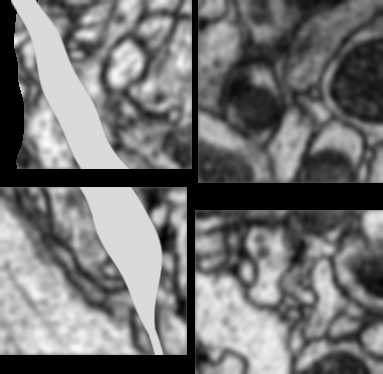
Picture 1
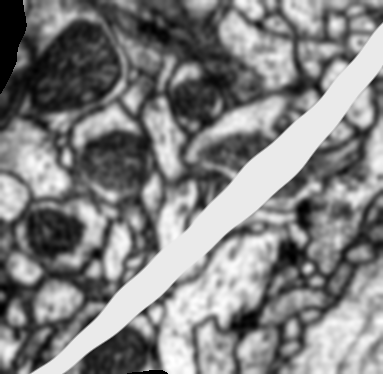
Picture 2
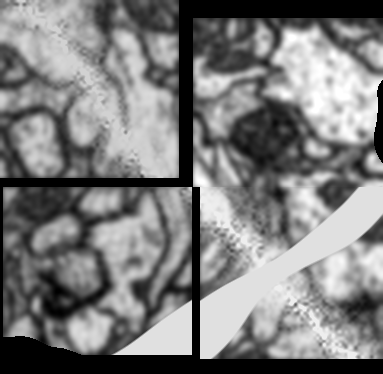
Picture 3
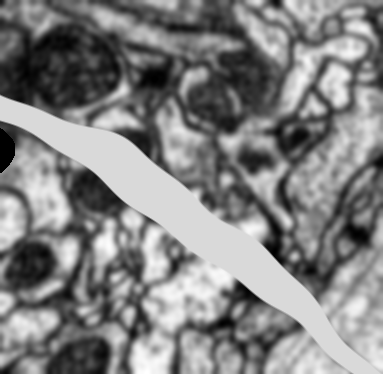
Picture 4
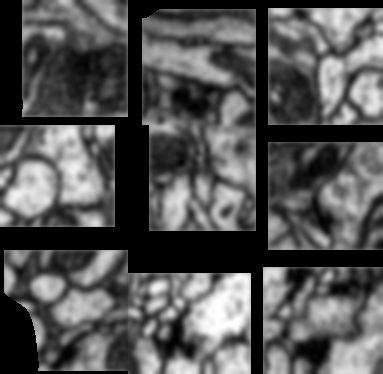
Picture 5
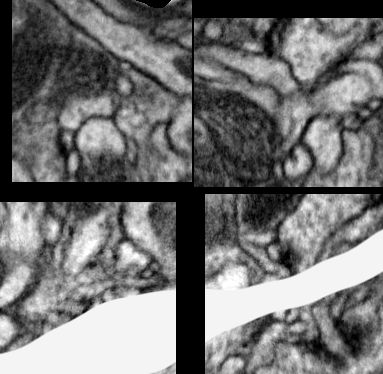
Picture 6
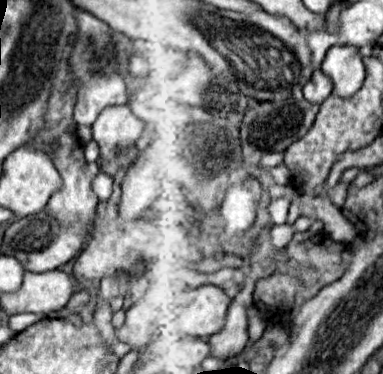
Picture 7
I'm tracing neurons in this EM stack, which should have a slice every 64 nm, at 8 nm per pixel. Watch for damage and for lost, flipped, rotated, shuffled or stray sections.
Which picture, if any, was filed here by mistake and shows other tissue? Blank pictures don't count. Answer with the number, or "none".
3

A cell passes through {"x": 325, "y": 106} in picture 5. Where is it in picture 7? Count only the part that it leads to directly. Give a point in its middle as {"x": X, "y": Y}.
{"x": 366, "y": 21}

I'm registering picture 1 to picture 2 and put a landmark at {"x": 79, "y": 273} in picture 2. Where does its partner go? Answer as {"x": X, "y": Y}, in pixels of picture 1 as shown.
{"x": 363, "y": 312}

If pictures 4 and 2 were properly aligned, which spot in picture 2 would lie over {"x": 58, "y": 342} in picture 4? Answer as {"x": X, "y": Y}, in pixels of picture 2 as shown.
{"x": 84, "y": 318}

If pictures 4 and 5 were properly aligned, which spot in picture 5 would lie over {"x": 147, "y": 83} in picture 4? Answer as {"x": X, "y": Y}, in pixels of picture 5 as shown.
{"x": 182, "y": 110}

